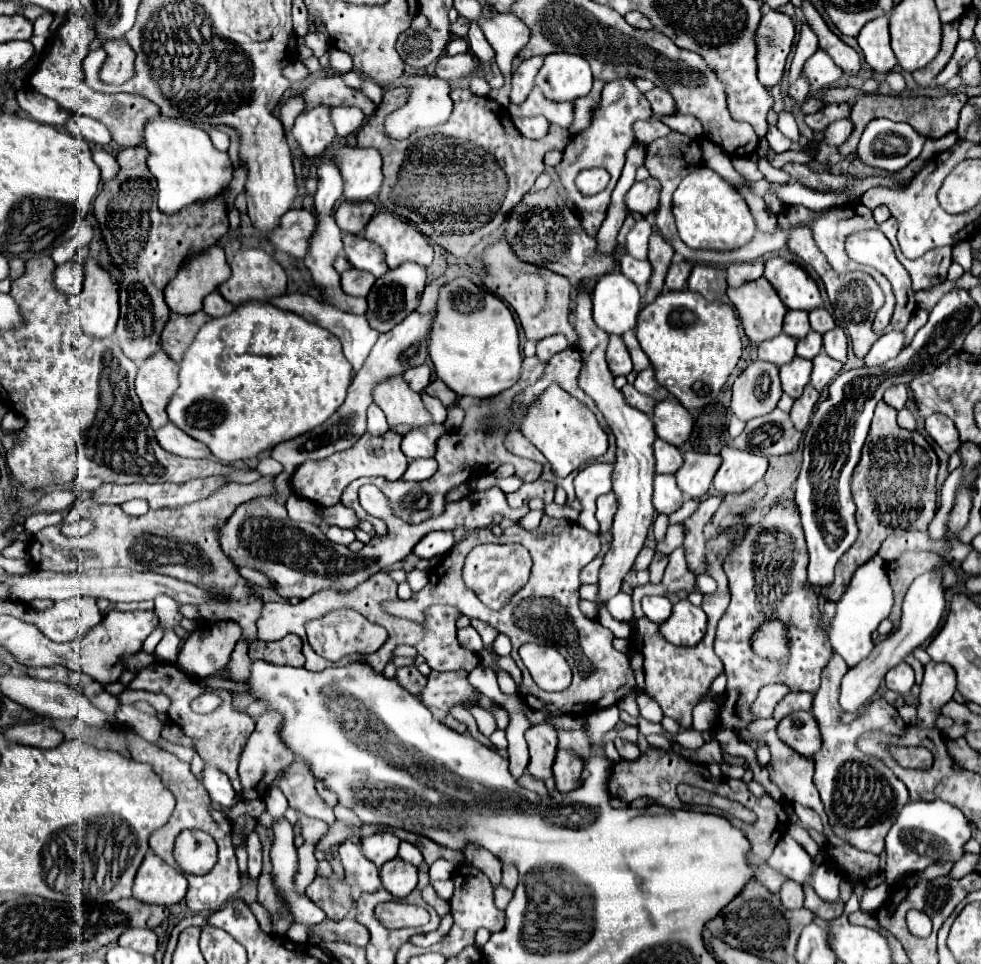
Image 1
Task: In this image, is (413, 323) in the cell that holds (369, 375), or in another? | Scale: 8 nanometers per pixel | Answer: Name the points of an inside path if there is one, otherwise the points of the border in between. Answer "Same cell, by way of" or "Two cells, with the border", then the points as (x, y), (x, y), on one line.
Same cell, by way of (393, 348)

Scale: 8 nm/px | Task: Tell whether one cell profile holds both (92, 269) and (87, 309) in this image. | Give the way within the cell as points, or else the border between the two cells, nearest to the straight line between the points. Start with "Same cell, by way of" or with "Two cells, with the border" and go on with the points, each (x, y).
Same cell, by way of (99, 286), (95, 311)

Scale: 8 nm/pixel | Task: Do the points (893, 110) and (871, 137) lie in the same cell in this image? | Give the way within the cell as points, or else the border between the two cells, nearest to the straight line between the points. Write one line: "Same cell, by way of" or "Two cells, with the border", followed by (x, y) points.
Two cells, with the border (864, 130), (872, 120), (887, 118), (892, 120), (892, 122), (910, 124), (916, 132), (919, 132), (927, 139)

